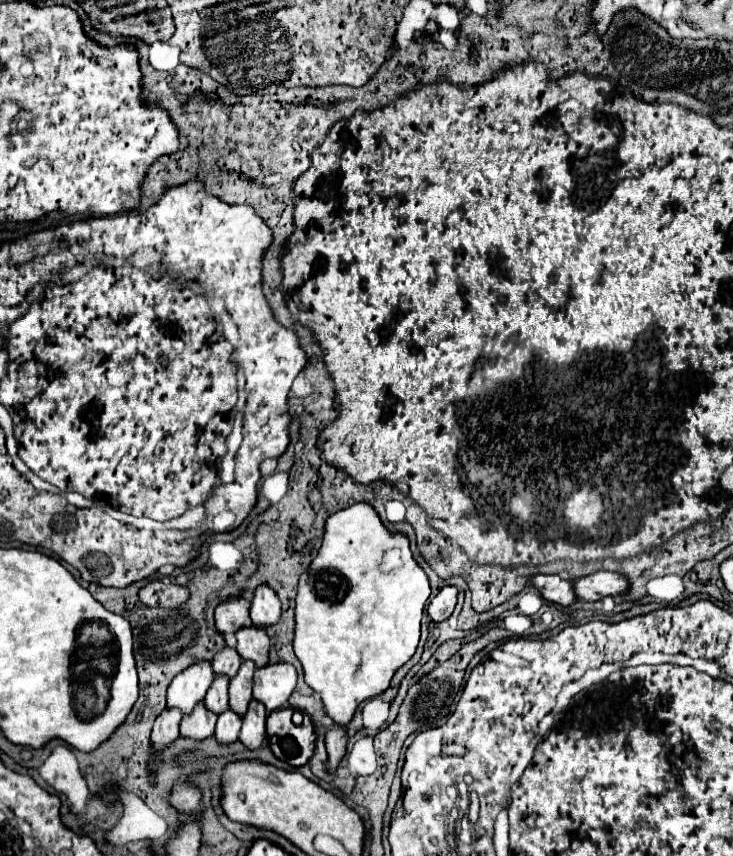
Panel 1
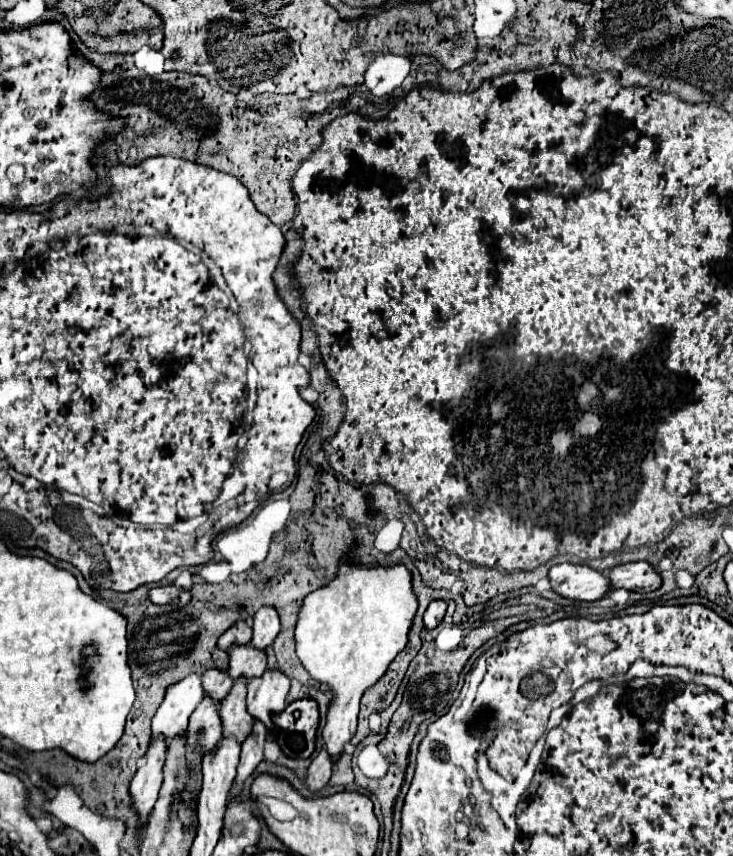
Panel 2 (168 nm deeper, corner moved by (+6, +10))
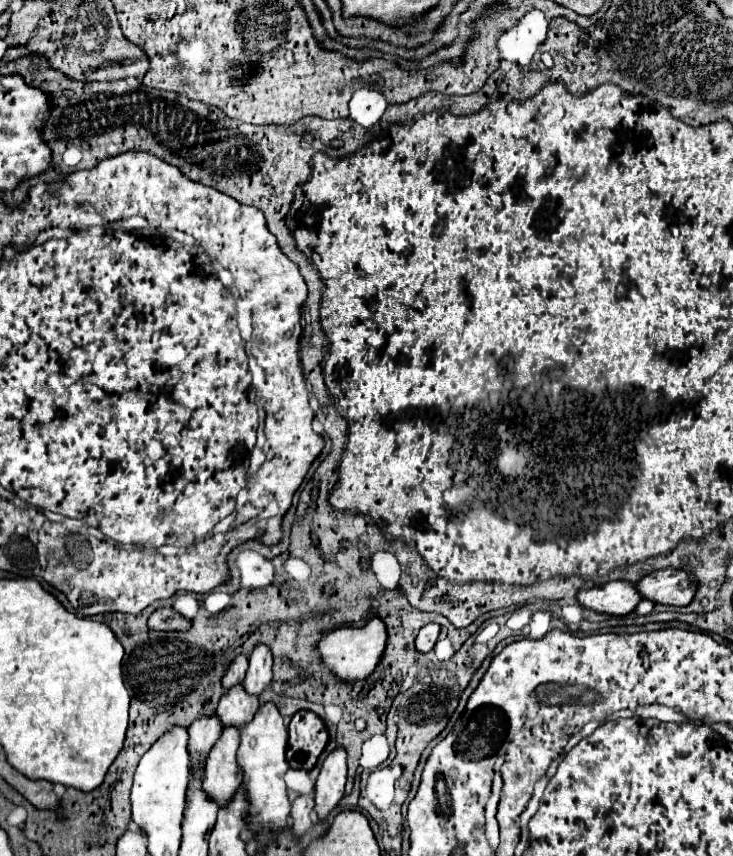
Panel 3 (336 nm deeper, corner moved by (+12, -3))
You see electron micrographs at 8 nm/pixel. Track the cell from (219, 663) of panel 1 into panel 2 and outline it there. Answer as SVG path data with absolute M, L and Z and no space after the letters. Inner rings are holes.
M210 669L202 675L202 687L204 687L204 695L214 695L214 703L222 703L222 699L226 699L232 687L232 679L224 671Z

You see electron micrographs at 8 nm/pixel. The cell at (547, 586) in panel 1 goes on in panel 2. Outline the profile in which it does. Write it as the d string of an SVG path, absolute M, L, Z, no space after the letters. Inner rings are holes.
M560 563L550 569L550 585L566 599L598 601L604 599L612 587L610 579L588 565Z

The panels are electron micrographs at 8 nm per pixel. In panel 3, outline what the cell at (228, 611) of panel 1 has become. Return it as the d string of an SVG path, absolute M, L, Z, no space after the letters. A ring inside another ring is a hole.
M242 654L236 656L236 658L228 664L228 668L226 668L226 674L224 674L224 678L222 678L222 686L224 686L224 688L230 688L232 684L240 684L240 682L244 680L246 668L248 668L248 658L242 656Z

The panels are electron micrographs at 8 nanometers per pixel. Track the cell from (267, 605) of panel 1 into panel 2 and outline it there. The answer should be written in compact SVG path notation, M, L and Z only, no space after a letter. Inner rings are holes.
M274 607L258 609L252 619L252 629L254 629L254 637L252 637L250 645L254 645L254 649L266 651L274 643L278 631L280 631L280 619L278 619L276 609Z

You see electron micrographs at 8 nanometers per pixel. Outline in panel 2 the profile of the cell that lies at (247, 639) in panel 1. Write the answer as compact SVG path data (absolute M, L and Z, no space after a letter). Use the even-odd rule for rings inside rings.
M234 645L230 649L230 667L228 675L232 679L244 677L246 681L254 677L262 677L266 671L266 653L258 651L250 645Z

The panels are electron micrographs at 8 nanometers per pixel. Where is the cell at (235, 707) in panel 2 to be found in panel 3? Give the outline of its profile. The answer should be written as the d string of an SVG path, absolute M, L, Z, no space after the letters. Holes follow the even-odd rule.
M234 726L222 728L220 738L212 746L206 762L204 790L214 796L214 800L222 806L234 796L234 792L242 784L242 768L238 764L238 746L240 732Z

